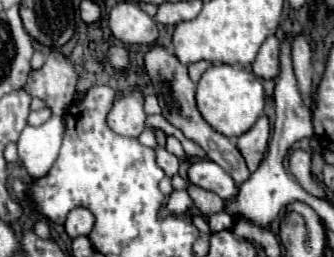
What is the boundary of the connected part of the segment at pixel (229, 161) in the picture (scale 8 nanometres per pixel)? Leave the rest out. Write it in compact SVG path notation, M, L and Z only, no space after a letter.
M152 45L148 49L148 53L144 55L144 67L146 67L146 73L150 77L150 83L152 83L152 89L154 89L154 95L158 97L158 103L162 107L162 117L172 123L174 127L178 127L188 139L196 141L208 155L208 159L212 159L214 163L218 163L226 173L232 175L232 179L240 185L248 179L248 167L246 167L246 161L242 159L240 151L236 149L236 145L224 137L222 133L214 131L206 121L204 117L200 115L198 107L196 107L196 101L194 101L194 93L196 93L196 85L190 81L188 77L188 71L186 67L178 61L178 57L170 51L166 51L166 47L162 45Z

